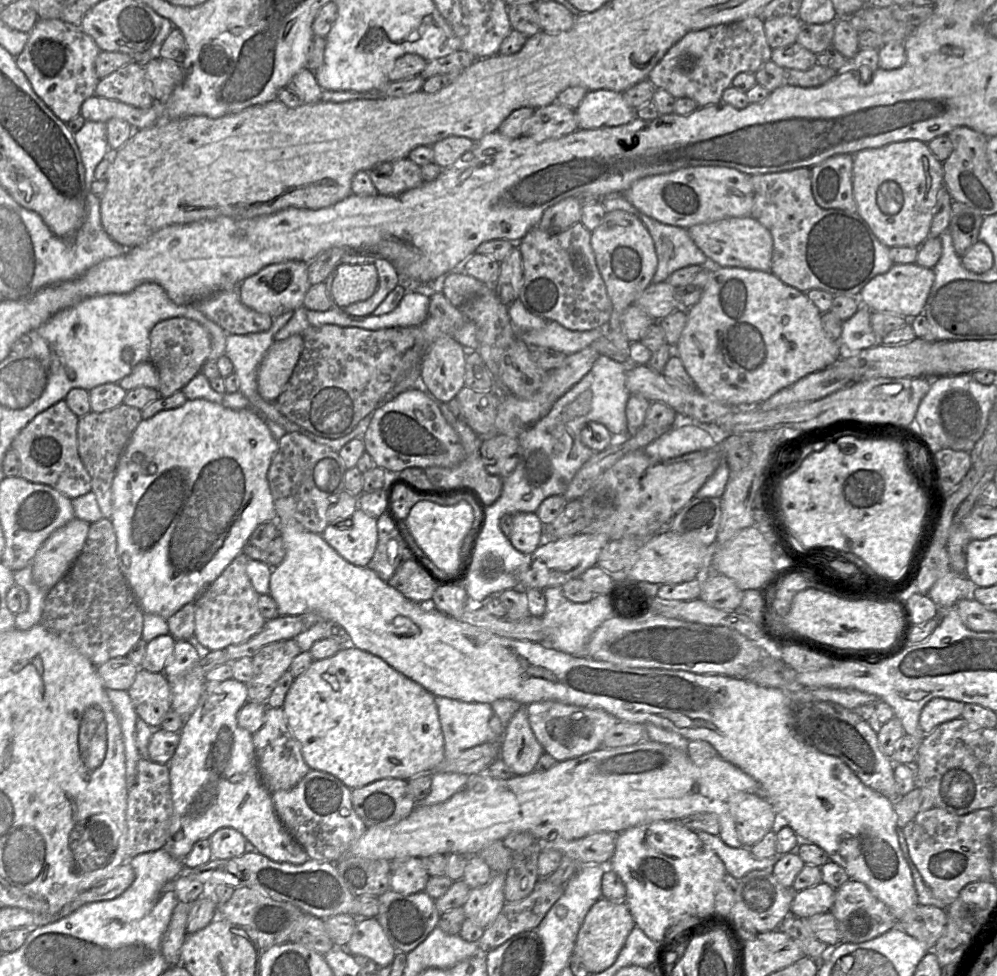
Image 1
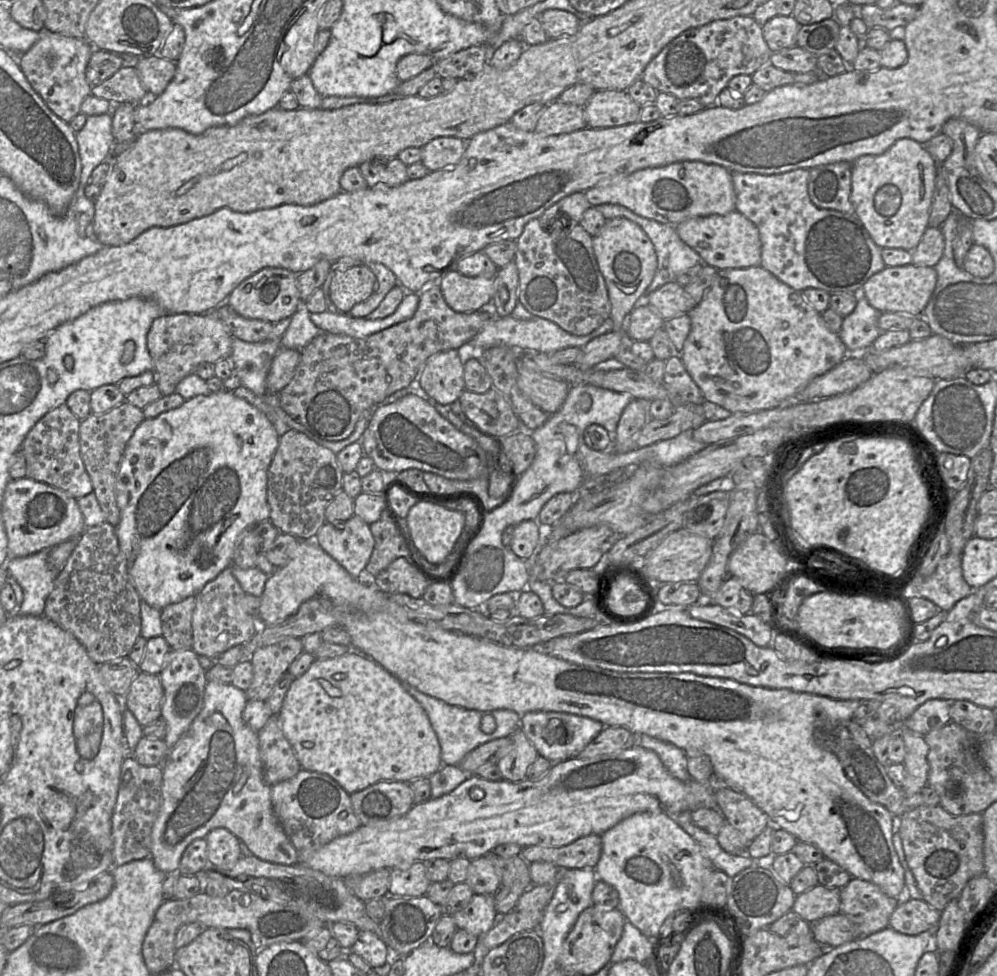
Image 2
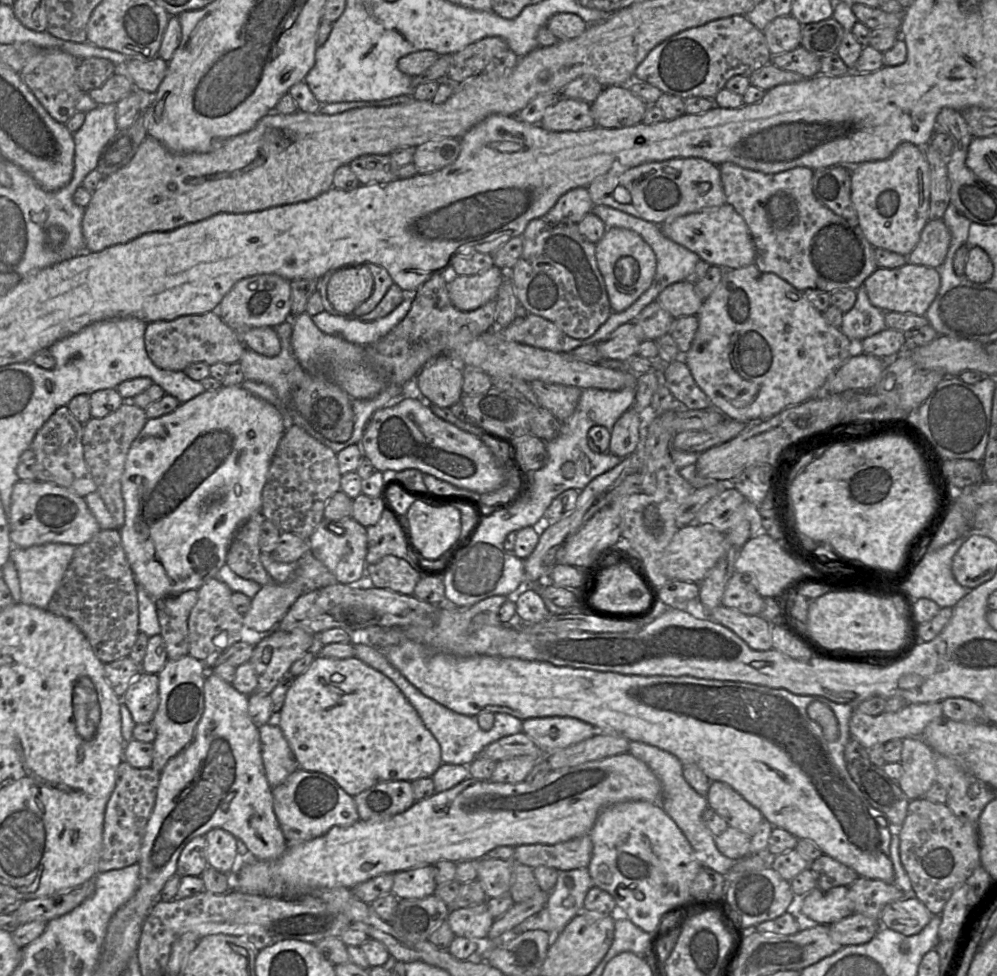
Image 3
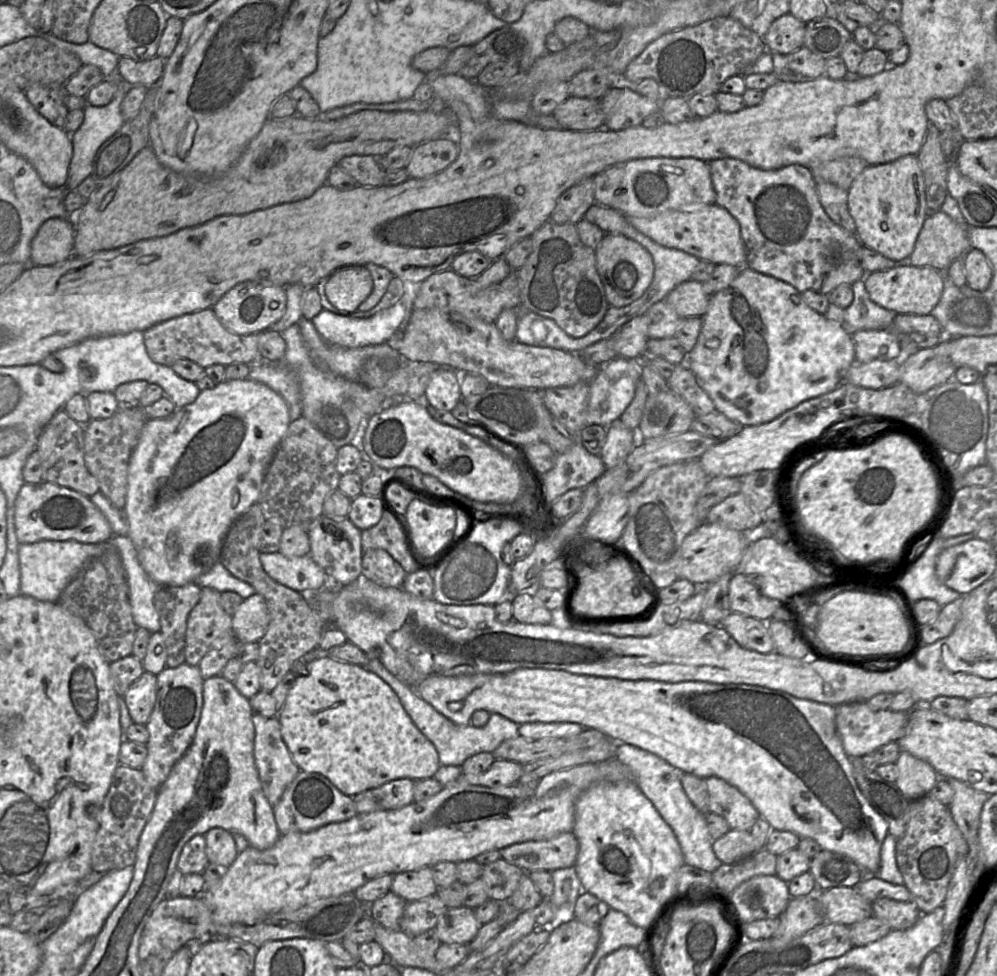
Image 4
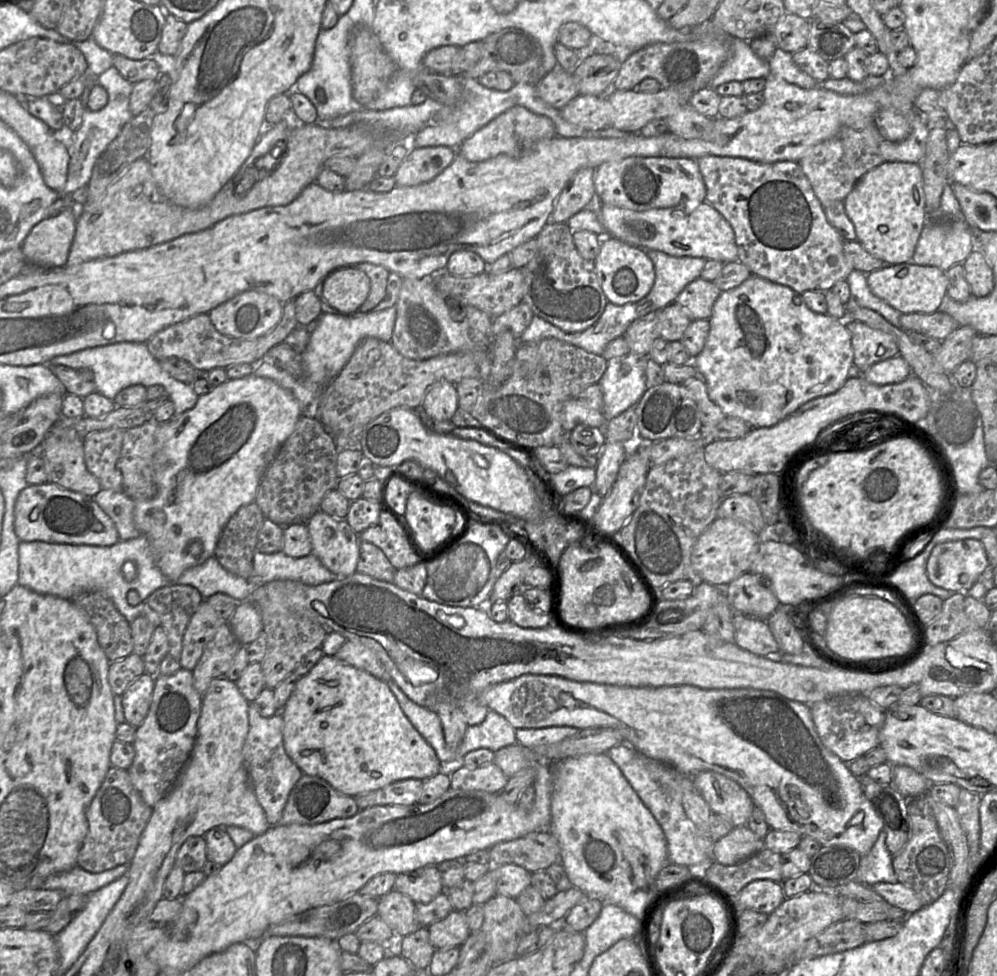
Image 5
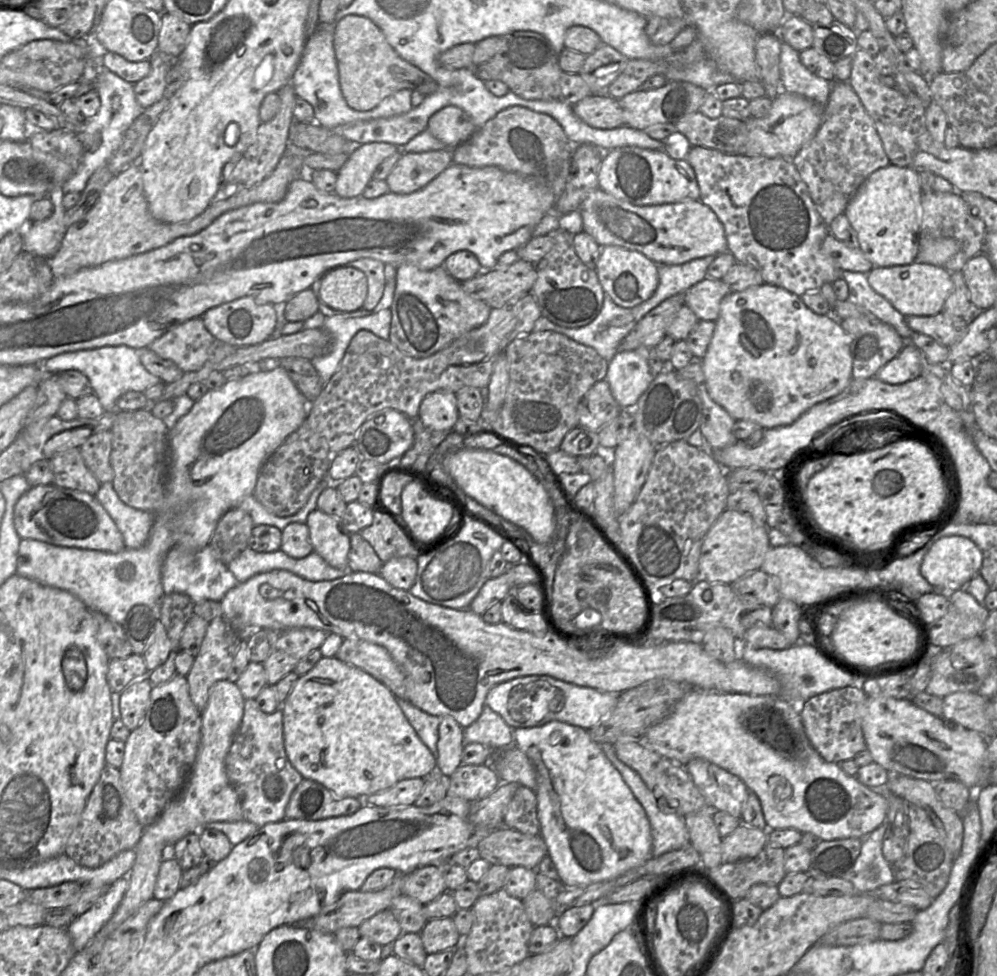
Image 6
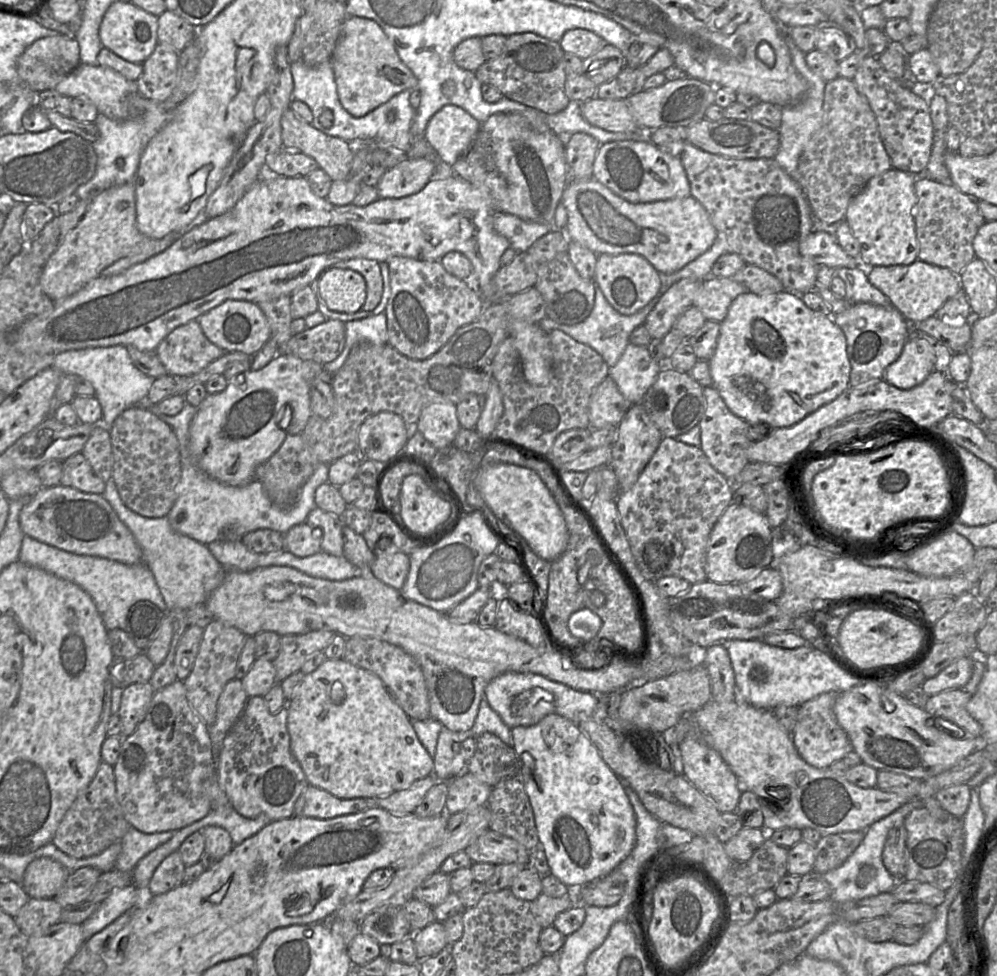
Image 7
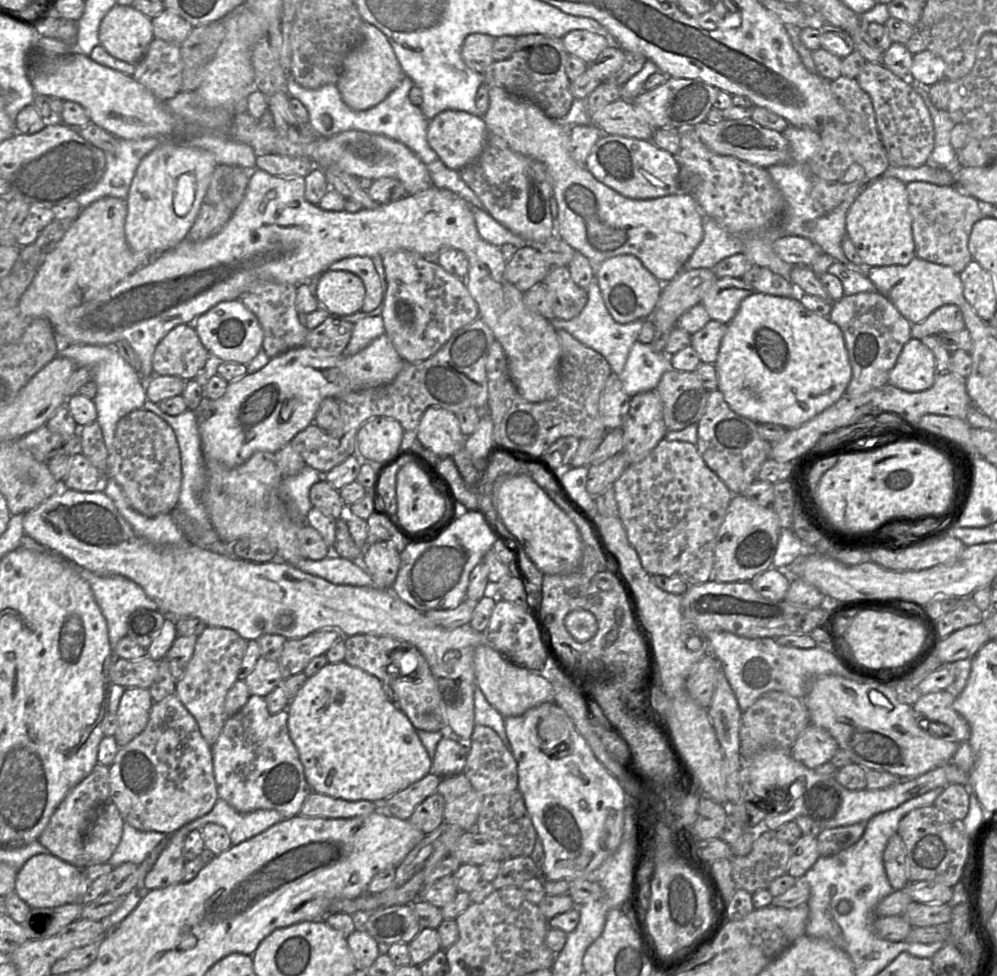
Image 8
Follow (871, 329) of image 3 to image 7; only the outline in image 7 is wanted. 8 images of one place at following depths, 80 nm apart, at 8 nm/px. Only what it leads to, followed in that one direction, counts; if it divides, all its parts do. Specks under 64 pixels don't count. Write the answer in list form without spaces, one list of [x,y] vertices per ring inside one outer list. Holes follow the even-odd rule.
[[[861,265],[849,269],[835,269],[835,276],[842,279],[846,286],[846,301],[849,304],[870,303],[878,306],[890,306],[889,299],[867,278],[867,269]]]

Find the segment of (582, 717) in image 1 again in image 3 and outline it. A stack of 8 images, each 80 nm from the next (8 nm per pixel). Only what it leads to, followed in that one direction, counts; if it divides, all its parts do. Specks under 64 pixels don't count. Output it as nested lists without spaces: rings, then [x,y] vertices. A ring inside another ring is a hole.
[[[552,716],[523,720],[522,732],[548,755],[592,737],[597,733],[597,730],[591,724],[576,718]]]

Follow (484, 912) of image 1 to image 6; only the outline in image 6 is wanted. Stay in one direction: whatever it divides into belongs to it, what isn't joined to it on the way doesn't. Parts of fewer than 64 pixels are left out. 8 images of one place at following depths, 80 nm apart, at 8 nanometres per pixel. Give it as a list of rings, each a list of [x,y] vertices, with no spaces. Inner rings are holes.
[[[452,917],[430,919],[420,932],[423,947],[427,954],[443,952],[461,944],[459,934]]]

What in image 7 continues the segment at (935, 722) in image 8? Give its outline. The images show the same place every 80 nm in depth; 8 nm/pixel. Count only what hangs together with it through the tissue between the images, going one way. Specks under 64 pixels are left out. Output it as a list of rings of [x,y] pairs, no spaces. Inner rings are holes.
[[[949,689],[930,696],[924,710],[934,718],[942,718],[958,726],[955,728],[960,734],[951,734],[954,738],[980,740],[981,726],[967,711],[971,696],[963,689]]]

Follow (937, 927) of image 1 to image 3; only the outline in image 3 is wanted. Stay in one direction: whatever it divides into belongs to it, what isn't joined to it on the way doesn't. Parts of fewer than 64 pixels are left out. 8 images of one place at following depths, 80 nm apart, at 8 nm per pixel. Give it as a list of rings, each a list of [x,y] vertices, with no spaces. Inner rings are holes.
[[[916,897],[902,898],[889,902],[882,908],[880,923],[883,927],[911,936],[918,934],[933,915]]]

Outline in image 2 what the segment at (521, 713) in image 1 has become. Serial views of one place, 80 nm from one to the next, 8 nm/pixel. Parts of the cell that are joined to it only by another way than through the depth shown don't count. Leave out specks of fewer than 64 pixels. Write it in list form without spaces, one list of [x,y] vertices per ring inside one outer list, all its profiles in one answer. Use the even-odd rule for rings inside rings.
[[[520,727],[511,734],[511,739],[513,741],[512,750],[496,765],[502,780],[519,782],[526,779],[527,770],[539,754]]]

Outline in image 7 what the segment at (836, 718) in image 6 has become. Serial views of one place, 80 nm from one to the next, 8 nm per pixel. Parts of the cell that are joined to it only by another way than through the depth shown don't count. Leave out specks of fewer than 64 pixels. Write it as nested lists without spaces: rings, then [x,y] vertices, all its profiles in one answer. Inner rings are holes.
[[[826,692],[803,703],[797,709],[797,722],[792,731],[792,740],[799,755],[811,766],[828,768],[853,751],[851,741],[836,719],[834,706],[841,692]]]

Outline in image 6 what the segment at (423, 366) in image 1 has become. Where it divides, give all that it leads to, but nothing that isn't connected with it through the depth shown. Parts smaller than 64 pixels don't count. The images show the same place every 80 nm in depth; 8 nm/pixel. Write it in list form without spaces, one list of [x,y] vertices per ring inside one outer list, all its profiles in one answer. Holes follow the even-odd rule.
[[[447,391],[429,393],[420,405],[418,418],[431,431],[453,431],[459,418],[456,394]]]

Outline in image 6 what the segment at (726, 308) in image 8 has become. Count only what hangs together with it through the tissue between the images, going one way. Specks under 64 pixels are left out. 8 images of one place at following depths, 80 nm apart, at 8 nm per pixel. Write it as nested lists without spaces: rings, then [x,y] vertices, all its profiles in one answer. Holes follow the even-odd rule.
[[[706,277],[685,292],[684,301],[699,321],[716,321],[721,301],[729,293],[731,289],[722,279]]]

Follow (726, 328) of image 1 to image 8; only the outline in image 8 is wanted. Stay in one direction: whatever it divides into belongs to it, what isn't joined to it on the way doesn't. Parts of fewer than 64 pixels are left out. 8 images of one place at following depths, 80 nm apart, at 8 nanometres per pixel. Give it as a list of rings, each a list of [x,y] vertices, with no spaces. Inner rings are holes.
[[[754,293],[743,299],[737,314],[727,325],[727,330],[722,338],[718,357],[714,365],[718,375],[718,390],[722,392],[725,401],[734,412],[757,424],[777,424],[786,429],[797,428],[805,424],[835,404],[846,393],[846,389],[852,378],[852,367],[842,330],[831,322],[829,317],[824,317],[806,309],[799,301],[798,294],[793,297],[781,297],[765,293]]]

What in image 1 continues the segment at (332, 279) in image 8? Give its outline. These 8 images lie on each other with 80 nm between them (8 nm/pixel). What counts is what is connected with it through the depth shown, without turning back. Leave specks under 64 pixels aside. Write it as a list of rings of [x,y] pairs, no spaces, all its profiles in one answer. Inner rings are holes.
[[[341,264],[332,282],[332,295],[340,306],[367,300],[378,286],[377,269],[372,264]]]

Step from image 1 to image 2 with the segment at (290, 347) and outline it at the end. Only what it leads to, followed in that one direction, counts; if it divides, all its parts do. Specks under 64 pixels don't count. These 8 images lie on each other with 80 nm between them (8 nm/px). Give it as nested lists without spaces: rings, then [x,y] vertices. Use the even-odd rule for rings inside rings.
[[[282,348],[278,351],[266,378],[269,393],[279,393],[291,381],[299,360],[299,350]]]

